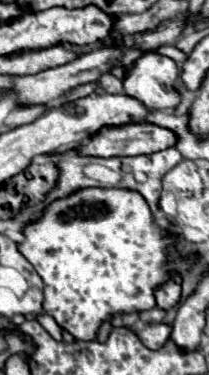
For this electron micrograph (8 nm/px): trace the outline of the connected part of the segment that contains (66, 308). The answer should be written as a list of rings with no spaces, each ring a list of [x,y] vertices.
[[[80,189],[76,191],[74,195],[66,197],[66,199],[58,199],[54,201],[46,211],[44,211],[44,217],[30,223],[26,229],[24,229],[24,243],[18,245],[20,253],[28,259],[28,263],[36,269],[36,273],[42,277],[44,281],[44,313],[54,317],[54,321],[66,329],[74,339],[80,339],[80,341],[92,341],[96,339],[96,331],[100,327],[102,321],[110,319],[112,315],[116,313],[132,313],[132,311],[144,311],[144,309],[152,309],[156,305],[154,301],[154,287],[164,283],[168,279],[168,273],[170,271],[178,271],[182,273],[184,269],[188,269],[192,265],[192,261],[188,257],[184,257],[180,263],[168,263],[166,261],[166,247],[172,243],[172,239],[154,223],[152,215],[150,215],[150,209],[146,205],[146,201],[142,199],[142,195],[134,193],[134,191],[128,191],[128,189]]]

